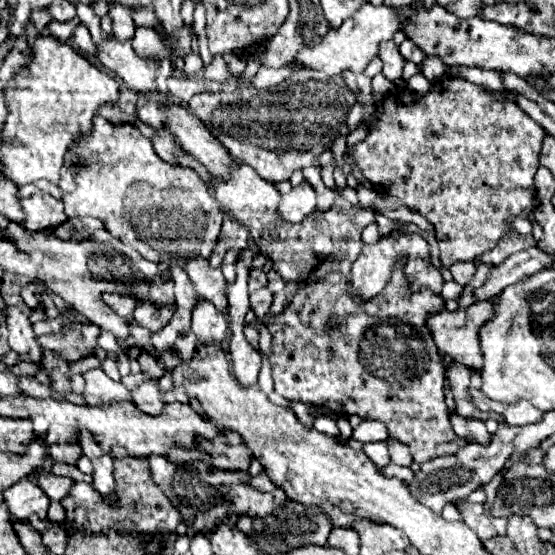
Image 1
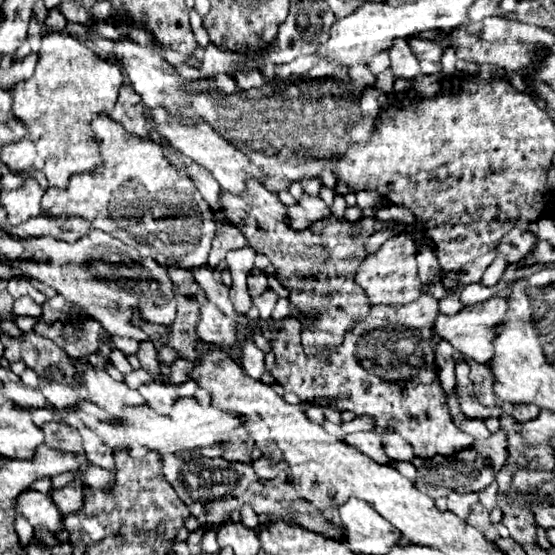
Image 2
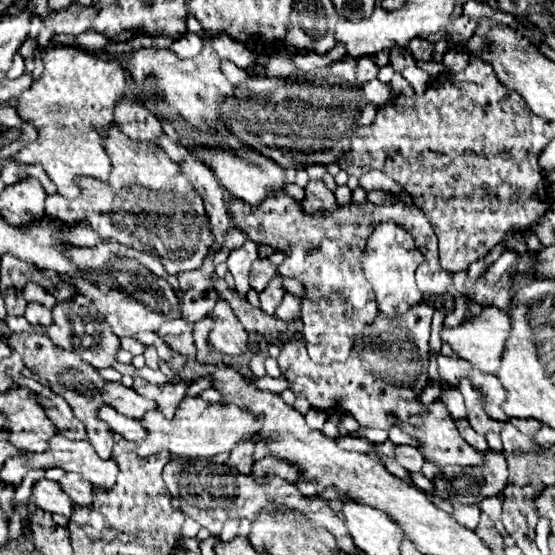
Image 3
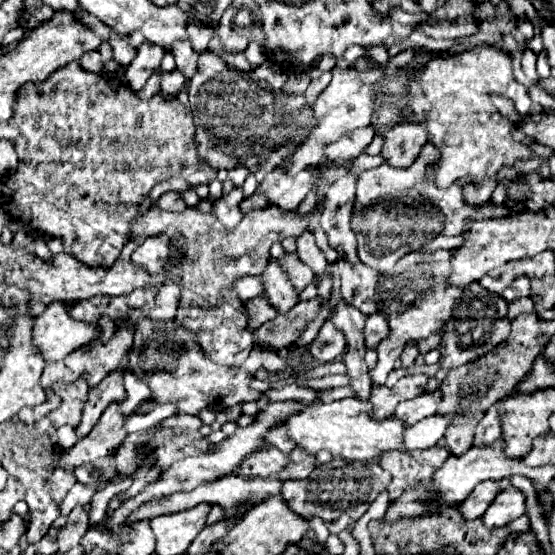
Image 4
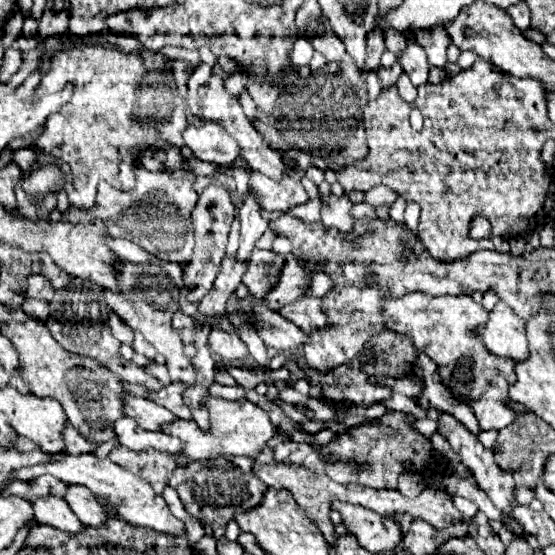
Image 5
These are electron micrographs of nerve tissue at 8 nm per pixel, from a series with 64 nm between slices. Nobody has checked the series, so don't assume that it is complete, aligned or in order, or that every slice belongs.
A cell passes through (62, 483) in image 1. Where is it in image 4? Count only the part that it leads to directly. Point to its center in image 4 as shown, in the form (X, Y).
(480, 498)

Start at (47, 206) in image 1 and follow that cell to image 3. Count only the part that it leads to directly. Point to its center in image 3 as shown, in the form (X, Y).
(24, 199)

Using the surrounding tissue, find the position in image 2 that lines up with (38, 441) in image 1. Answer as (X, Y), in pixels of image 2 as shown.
(40, 446)

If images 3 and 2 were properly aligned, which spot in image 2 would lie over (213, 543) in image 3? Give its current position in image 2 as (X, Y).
(220, 533)

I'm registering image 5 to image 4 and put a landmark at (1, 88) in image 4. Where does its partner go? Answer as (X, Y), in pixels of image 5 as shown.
(553, 88)

